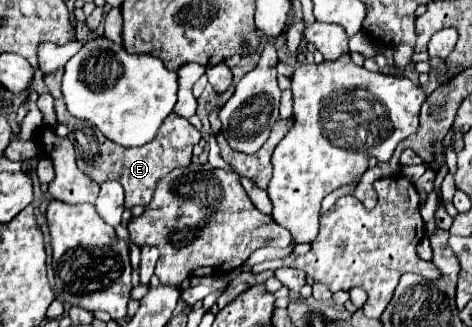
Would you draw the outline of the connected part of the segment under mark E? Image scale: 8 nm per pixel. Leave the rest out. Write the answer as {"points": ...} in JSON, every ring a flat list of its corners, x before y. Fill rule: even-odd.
{"points":[[62,69,48,73,44,77,44,83,50,91,50,95,54,97,54,109,56,109,56,119,58,123,64,123,68,127,68,139,72,141,74,149,76,149,76,157,78,157,78,165,80,169,92,177,92,181,96,181,98,185,106,183,106,181,118,181,124,187,126,193,126,209,132,209,136,205,146,207,152,201,152,193,160,181,160,177,168,175,172,169,190,165,192,159,192,147,200,141,200,131,196,131,196,127,190,125,188,119,172,113,168,117,168,121,164,121,164,127,160,127,160,133,156,133,156,137,142,145,142,147,120,147,112,141,108,141,98,129,96,125,92,125,90,121,80,121,76,117,72,117,66,109,64,109,64,97,60,91,60,81,62,81]]}

